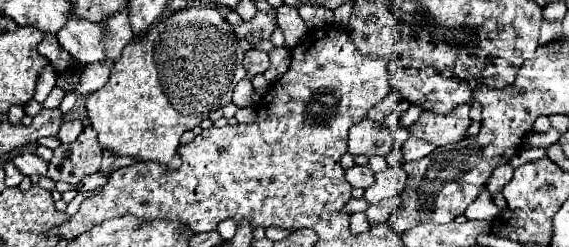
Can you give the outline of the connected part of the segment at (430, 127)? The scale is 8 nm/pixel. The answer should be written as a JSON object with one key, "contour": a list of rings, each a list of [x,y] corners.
{"contour":[[[469,104],[457,106],[449,114],[439,114],[425,110],[419,120],[409,128],[409,134],[421,140],[427,140],[433,146],[447,146],[463,140],[467,128],[471,126]]]}

